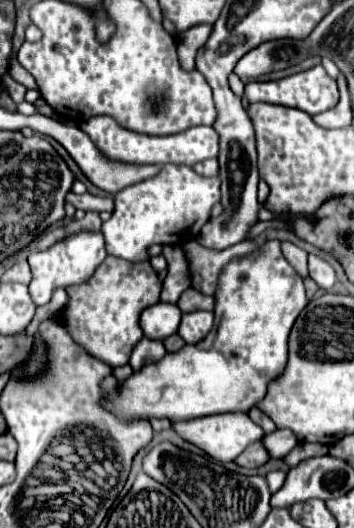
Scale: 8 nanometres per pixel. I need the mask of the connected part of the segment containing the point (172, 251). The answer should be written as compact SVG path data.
M162 246L162 254L168 260L168 276L162 288L162 302L176 304L180 294L190 288L190 272L180 246Z

